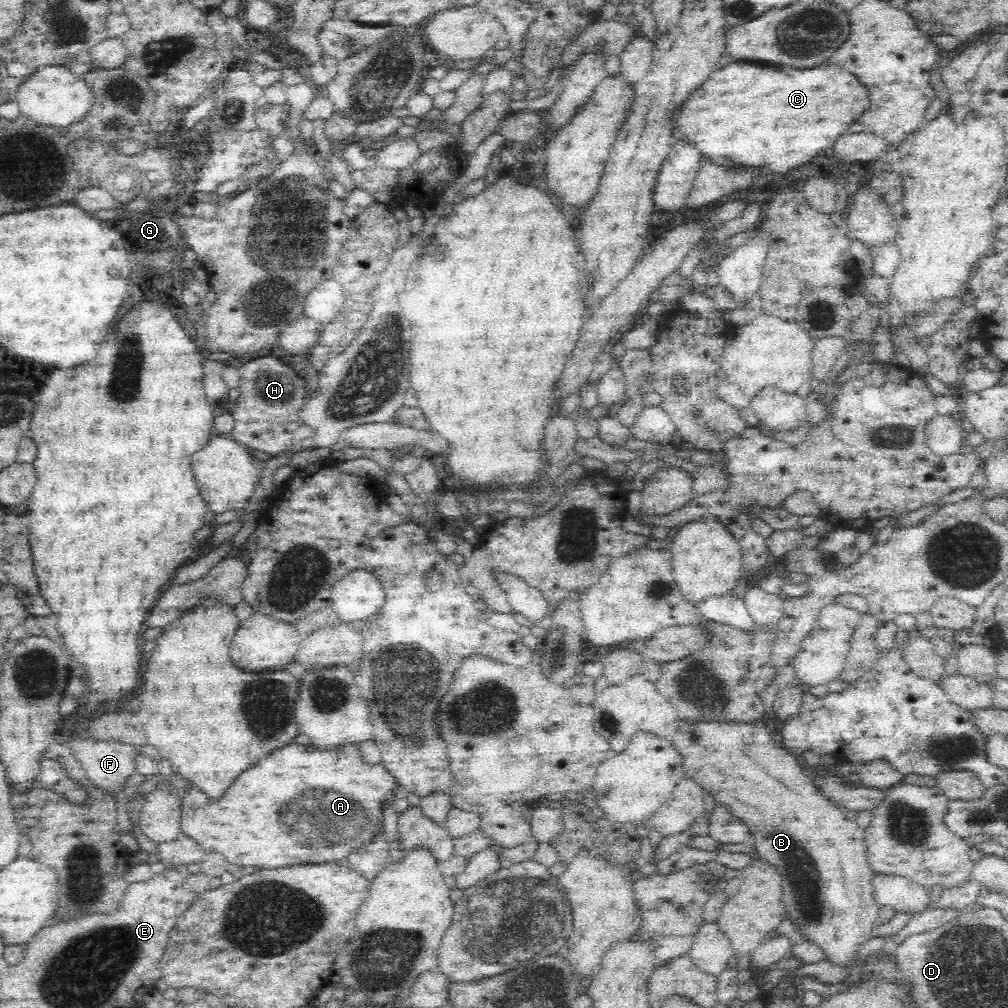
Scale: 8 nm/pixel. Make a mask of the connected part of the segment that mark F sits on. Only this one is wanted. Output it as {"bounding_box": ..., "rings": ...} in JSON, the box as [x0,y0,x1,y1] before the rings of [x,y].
{"bounding_box":[67,738,137,798],"rings":[[[70,738],[67,744],[82,763],[82,767],[88,771],[93,788],[98,788],[107,798],[114,798],[116,794],[120,794],[126,788],[132,772],[136,770],[137,747],[117,742],[80,742],[77,738]]]}

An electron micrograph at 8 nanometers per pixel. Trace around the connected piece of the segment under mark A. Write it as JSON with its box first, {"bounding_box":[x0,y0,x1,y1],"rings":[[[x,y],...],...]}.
{"bounding_box":[181,742,399,870],"rings":[[[292,742],[238,776],[232,788],[218,800],[218,804],[212,806],[208,804],[206,796],[202,796],[198,790],[192,790],[184,798],[181,832],[196,840],[207,853],[218,852],[228,864],[237,864],[246,870],[248,866],[252,866],[252,870],[272,870],[280,866],[286,868],[324,862],[344,864],[352,852],[366,849],[377,840],[376,836],[383,834],[384,802],[392,800],[399,784],[382,763],[364,760],[359,743],[338,748],[342,750],[320,750],[316,746]]]}

